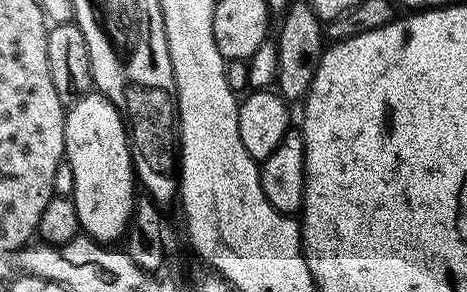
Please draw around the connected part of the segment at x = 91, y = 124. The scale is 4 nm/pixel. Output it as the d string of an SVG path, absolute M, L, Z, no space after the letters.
M101 93L85 95L78 103L73 104L66 113L66 154L64 161L72 165L72 181L76 205L78 226L89 238L103 245L114 245L125 236L130 219L134 215L136 194L136 176L134 162L130 159L130 141L128 128L122 115L112 105L112 101Z

